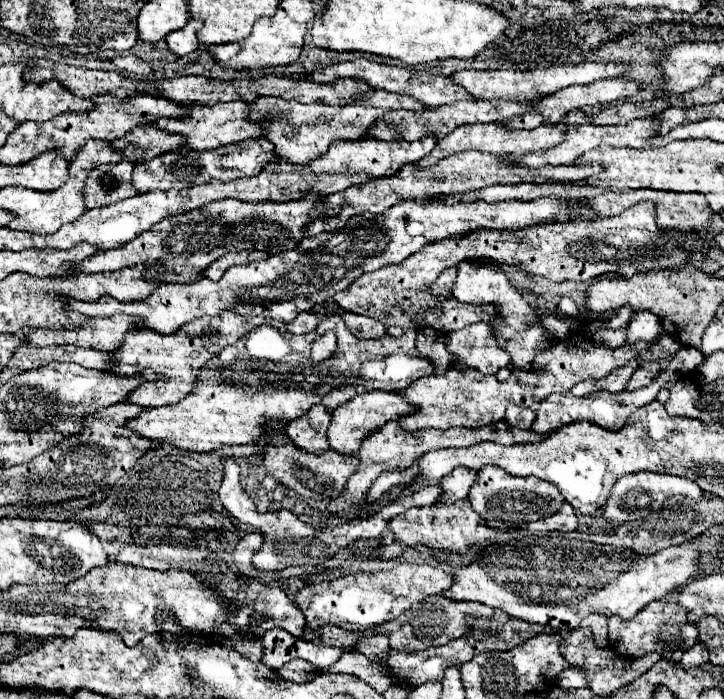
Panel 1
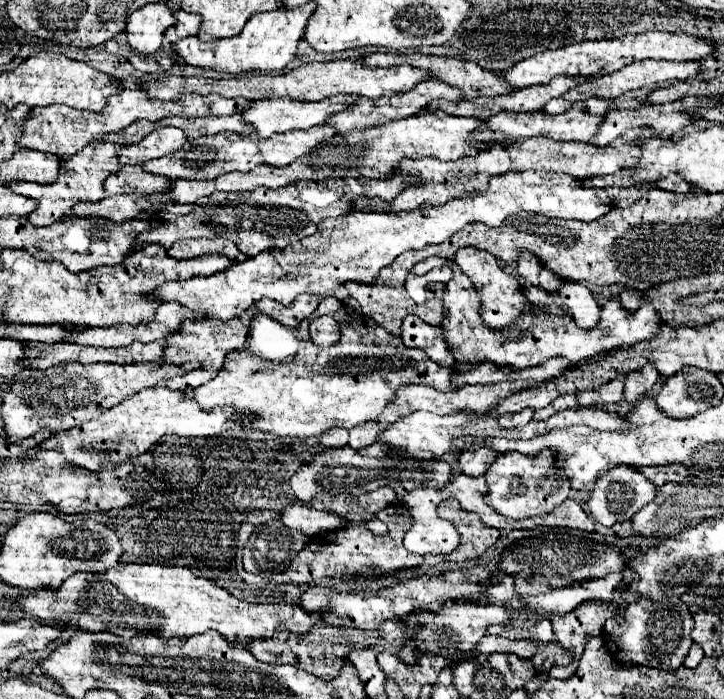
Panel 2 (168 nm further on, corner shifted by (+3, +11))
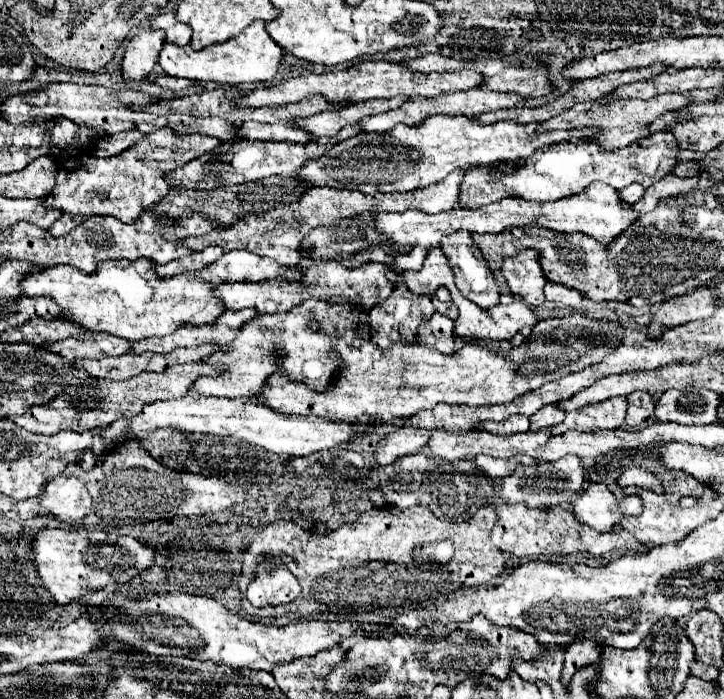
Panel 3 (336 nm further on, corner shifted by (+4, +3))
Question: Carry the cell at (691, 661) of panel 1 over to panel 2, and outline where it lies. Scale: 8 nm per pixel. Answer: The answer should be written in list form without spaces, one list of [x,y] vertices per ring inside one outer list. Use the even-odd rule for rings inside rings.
[[[693,643],[693,647],[689,649],[689,655],[685,657],[685,667],[695,669],[701,663],[701,659],[703,659],[703,651],[701,651],[701,647],[697,643]]]

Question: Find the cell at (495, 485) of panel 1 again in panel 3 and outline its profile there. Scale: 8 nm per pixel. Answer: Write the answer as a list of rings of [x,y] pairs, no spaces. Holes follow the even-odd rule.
[[[566,455],[558,459],[556,463],[536,463],[536,465],[524,465],[524,475],[508,475],[502,479],[498,493],[500,499],[508,505],[524,503],[530,509],[536,507],[552,507],[560,503],[574,501],[574,497],[580,493],[584,483],[584,467],[576,455]]]

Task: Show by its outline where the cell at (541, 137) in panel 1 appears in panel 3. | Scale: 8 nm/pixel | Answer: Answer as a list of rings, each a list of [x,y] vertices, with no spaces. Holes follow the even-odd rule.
[[[658,95],[652,99],[628,99],[628,101],[616,101],[610,105],[596,105],[592,101],[588,103],[580,103],[574,105],[572,109],[566,109],[560,117],[552,117],[552,121],[542,121],[540,125],[536,125],[536,131],[556,131],[556,129],[596,129],[596,145],[600,145],[600,149],[620,149],[626,147],[638,139],[648,137],[650,133],[646,131],[646,125],[650,121],[654,121],[658,115],[666,113],[666,111],[678,111],[686,105],[688,97],[686,95]]]

